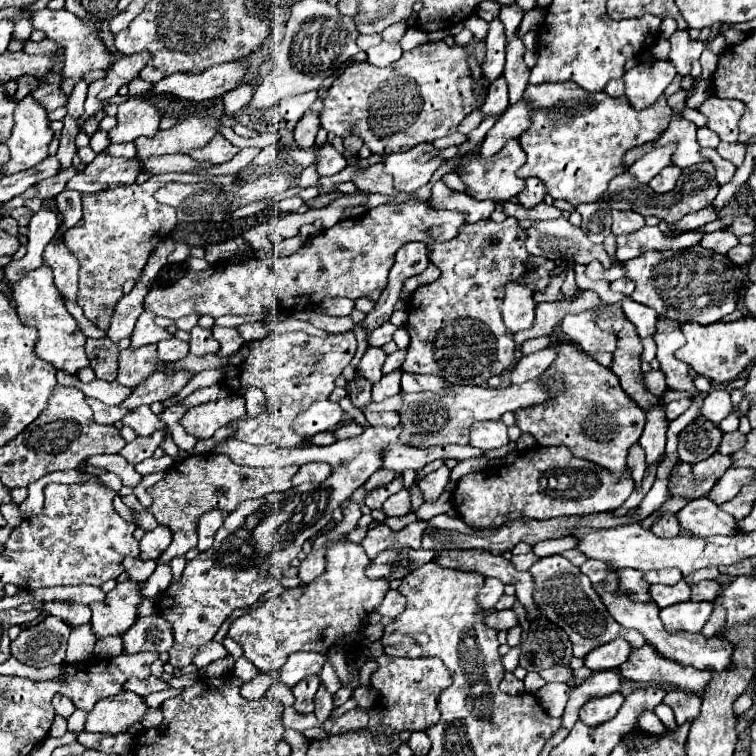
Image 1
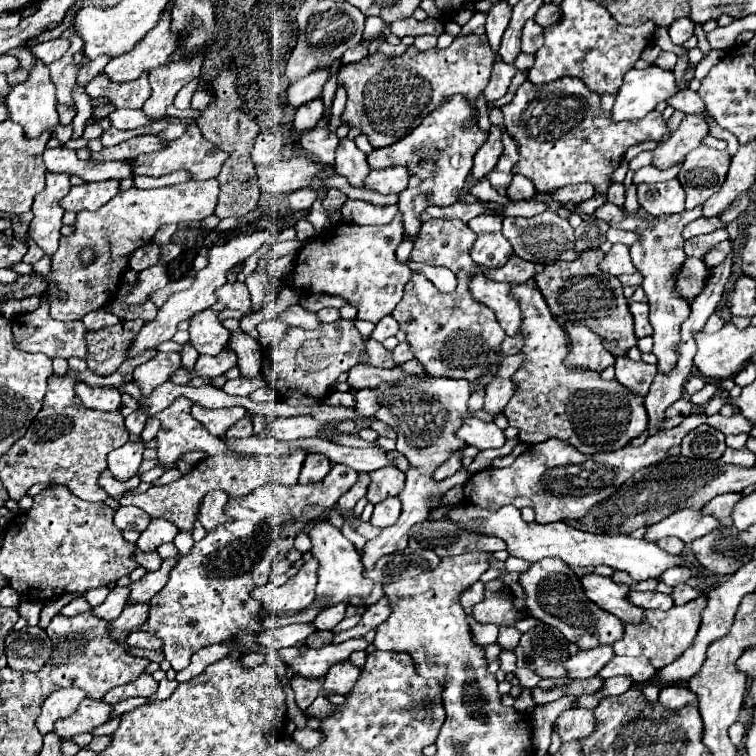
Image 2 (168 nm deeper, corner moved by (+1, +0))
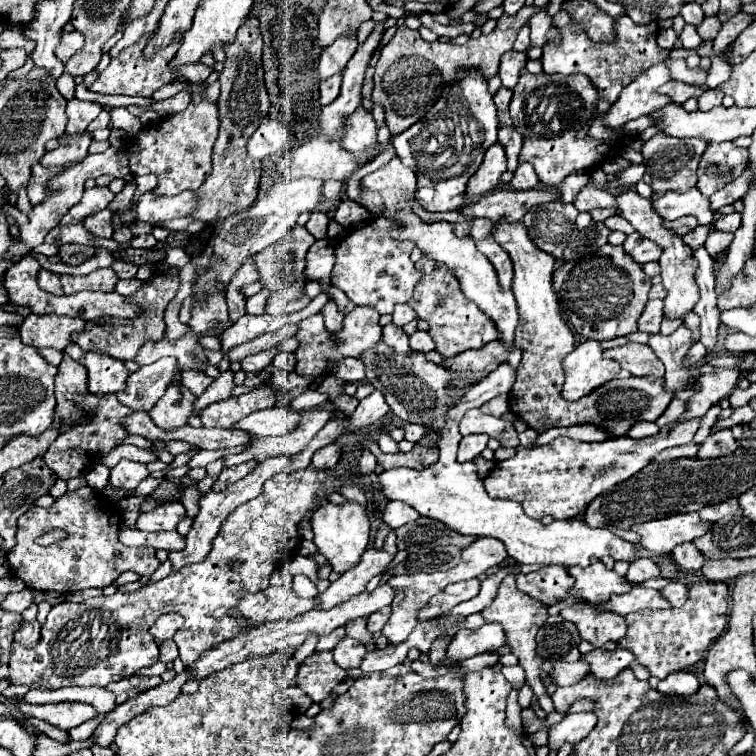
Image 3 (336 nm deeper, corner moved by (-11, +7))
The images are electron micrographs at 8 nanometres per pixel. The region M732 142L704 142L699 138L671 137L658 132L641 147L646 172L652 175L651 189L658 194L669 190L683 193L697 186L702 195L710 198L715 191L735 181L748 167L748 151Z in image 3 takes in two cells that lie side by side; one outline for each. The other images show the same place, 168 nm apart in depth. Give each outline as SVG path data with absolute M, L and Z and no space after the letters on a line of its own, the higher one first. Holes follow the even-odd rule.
M658 132L649 141L641 147L642 156L644 156L644 165L646 172L652 175L652 190L658 194L663 194L671 190L672 192L687 192L694 186L697 186L697 169L701 157L706 150L707 142L699 138L678 138Z
M707 142L697 169L697 189L706 198L735 181L748 167L748 151L732 142Z

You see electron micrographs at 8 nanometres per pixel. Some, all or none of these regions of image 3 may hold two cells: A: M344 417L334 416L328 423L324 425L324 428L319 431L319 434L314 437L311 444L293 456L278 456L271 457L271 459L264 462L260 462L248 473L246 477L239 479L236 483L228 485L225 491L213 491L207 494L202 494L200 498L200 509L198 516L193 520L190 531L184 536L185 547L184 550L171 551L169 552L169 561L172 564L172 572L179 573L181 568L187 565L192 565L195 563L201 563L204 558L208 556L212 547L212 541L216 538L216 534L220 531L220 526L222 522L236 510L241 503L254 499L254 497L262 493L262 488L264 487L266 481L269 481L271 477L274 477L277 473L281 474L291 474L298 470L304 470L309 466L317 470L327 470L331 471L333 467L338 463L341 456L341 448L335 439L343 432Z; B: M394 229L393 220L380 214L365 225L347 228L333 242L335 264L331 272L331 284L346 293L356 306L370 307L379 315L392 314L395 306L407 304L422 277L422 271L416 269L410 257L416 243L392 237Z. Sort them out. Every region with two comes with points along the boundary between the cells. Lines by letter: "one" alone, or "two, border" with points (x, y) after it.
A: two, border (334, 442), (329, 442), (318, 448), (310, 459), (311, 465)
B: one

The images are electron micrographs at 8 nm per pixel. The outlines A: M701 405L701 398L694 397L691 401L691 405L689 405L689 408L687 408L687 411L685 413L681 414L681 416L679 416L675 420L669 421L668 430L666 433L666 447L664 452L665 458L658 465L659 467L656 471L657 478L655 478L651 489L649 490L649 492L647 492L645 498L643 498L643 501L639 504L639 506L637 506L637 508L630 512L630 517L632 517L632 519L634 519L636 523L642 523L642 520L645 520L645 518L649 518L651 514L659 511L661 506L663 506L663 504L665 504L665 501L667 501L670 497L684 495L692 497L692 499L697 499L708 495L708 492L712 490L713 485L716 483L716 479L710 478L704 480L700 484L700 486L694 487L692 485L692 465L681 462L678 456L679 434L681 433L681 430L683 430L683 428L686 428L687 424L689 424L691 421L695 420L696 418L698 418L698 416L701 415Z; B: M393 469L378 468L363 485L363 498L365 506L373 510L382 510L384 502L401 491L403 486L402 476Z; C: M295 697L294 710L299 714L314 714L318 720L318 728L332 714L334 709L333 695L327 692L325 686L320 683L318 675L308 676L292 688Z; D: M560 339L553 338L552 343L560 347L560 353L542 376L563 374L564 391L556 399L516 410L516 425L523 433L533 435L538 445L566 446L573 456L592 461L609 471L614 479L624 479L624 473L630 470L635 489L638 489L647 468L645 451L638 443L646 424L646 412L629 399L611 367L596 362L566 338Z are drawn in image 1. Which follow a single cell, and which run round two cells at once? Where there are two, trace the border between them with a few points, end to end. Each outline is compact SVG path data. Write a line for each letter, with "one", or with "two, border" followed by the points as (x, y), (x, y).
A: two, border (680, 461), (670, 472), (667, 484), (670, 496)
B: two, border (400, 475), (388, 483), (374, 487), (363, 496)
C: two, border (321, 684), (314, 693), (313, 713)
D: two, border (637, 443), (626, 452), (626, 465), (629, 469)

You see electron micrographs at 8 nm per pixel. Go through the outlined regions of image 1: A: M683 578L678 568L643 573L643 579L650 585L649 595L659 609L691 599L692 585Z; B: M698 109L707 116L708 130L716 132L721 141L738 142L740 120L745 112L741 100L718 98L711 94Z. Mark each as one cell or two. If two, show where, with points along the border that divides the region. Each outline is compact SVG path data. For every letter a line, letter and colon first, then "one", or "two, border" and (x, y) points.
A: two, border (682, 579), (672, 584), (654, 583), (650, 585)
B: one

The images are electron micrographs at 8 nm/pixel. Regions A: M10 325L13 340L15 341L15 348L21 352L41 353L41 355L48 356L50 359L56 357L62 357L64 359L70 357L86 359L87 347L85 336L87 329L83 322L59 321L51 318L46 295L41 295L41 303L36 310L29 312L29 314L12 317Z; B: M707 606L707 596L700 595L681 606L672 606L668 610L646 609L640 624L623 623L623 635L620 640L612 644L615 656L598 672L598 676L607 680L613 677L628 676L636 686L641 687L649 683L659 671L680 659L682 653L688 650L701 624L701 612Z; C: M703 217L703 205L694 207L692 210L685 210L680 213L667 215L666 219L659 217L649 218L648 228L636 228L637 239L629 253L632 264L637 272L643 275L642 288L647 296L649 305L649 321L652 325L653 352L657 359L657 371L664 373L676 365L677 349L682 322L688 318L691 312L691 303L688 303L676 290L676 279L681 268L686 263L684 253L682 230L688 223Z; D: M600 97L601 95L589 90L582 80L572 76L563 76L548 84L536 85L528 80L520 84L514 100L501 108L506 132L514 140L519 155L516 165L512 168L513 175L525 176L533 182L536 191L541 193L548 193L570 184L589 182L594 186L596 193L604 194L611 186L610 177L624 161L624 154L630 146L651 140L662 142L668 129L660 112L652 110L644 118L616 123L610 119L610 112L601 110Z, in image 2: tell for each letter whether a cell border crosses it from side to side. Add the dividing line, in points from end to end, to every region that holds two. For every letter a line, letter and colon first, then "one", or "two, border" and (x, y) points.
A: one
B: two, border (615, 655), (638, 656), (641, 654), (656, 671)
C: one
D: one

